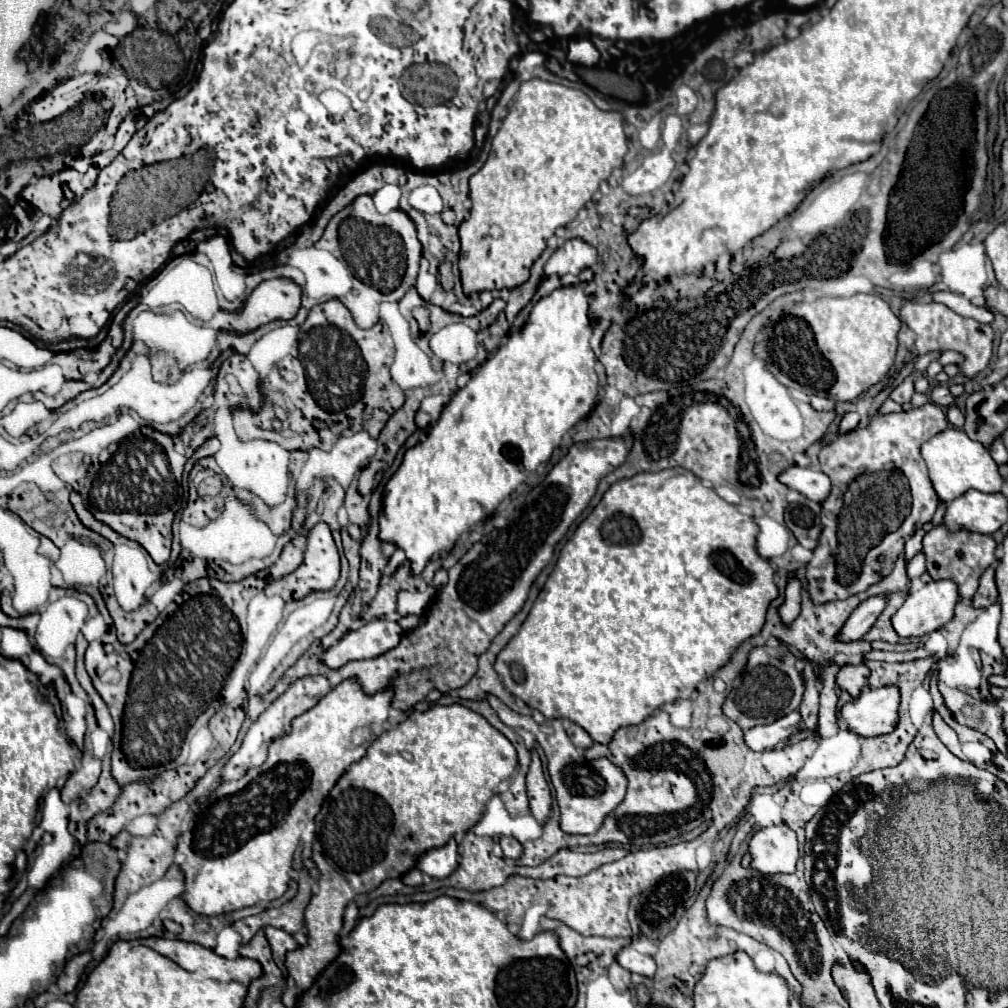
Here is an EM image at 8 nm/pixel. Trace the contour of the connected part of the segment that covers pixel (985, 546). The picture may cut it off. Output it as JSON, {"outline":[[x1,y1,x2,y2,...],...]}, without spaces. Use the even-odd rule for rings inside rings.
{"outline":[[944,525,934,527,924,535,924,555,926,555,926,571,932,579,950,579,958,585,958,593,962,599,972,599,978,589,978,579,986,567,996,561,996,541,990,535,958,531,950,533]]}

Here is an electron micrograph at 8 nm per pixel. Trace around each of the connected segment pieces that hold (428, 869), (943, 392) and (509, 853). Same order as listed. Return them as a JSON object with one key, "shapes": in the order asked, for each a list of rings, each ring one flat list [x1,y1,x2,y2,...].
{"shapes":[[[450,839,444,847,438,849,430,849,428,853,424,853,418,859,416,865,422,873,436,877,436,879,446,879,454,873,454,869,458,867,458,851,456,851,456,841]],[[938,385,938,387,934,387,934,389,928,393,928,397,930,397,932,403,942,405,942,407,948,407,948,405,954,403,954,397,950,395,948,385]],[[500,837,500,847,508,859,518,859,522,855,522,845,514,837]]]}

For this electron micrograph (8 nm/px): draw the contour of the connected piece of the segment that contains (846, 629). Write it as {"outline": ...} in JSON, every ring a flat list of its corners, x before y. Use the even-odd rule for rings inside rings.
{"outline":[[882,595,874,597,874,599,866,599,862,601,850,615,850,619,842,625,842,631,838,631,836,639,842,643,850,643,850,641,858,641,862,639,862,635,866,635,866,631,874,625,874,621,878,619,878,615,884,611,886,607,886,599]]}

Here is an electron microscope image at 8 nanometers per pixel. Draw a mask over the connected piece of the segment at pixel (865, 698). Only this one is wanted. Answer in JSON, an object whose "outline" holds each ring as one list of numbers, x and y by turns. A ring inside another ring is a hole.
{"outline":[[896,687,864,689,840,709,840,719,860,737,876,737,894,731,898,723,900,695]]}

